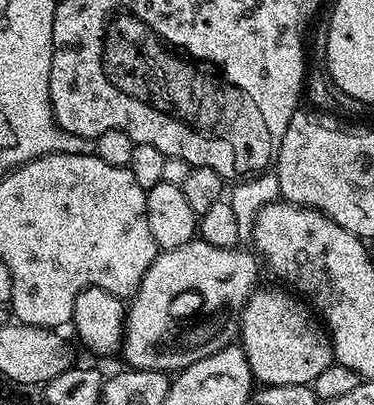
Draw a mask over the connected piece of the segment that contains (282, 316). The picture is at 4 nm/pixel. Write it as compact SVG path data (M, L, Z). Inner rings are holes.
M277 287L255 288L242 307L240 347L248 358L250 373L259 385L313 385L314 379L335 363L330 337L316 319L315 313L293 291Z

